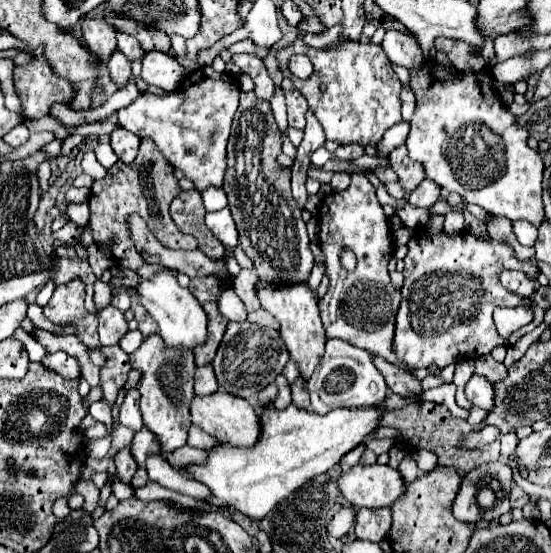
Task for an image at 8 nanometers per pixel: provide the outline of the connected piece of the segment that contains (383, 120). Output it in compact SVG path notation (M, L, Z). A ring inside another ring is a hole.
M299 34L293 44L277 52L277 62L283 76L291 78L295 88L307 98L309 108L323 126L327 140L337 140L339 144L375 146L385 130L401 122L401 82L395 76L391 62L379 44L341 40L319 50L307 46L303 34ZM293 52L303 52L311 58L315 70L307 80L299 80L287 70L287 60ZM321 82L327 86L323 94L319 90Z

